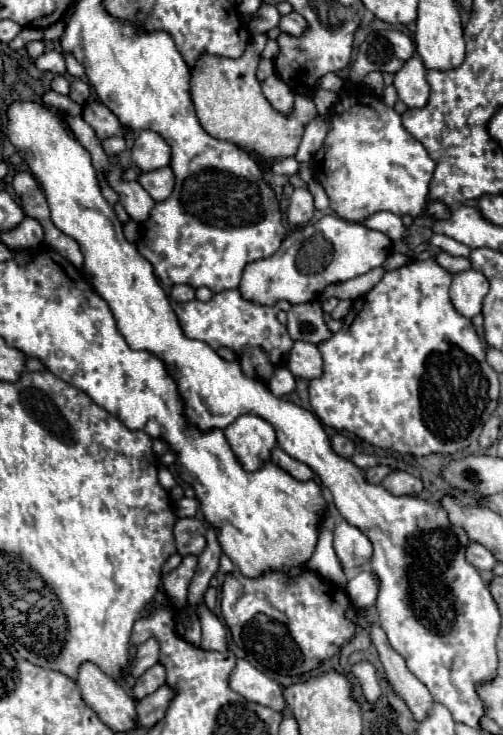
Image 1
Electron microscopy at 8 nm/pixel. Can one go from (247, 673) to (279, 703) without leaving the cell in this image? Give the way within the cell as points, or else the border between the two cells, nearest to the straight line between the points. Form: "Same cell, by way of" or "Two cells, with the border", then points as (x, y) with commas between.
Same cell, by way of (265, 688)

